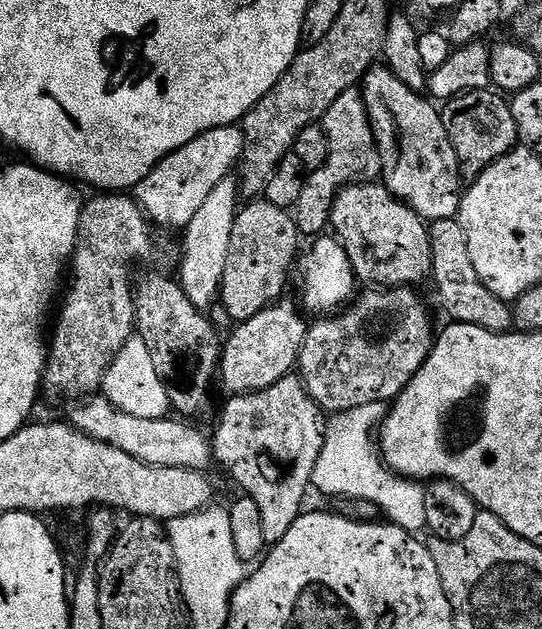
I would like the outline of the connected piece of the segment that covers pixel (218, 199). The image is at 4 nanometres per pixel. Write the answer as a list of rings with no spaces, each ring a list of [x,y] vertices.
[[[234,174],[227,175],[217,185],[213,193],[205,197],[201,209],[193,213],[193,221],[182,232],[183,260],[179,263],[177,281],[185,289],[189,301],[200,309],[207,309],[211,302],[219,299],[219,288],[223,285],[225,257],[229,257],[229,237],[233,233],[233,221],[241,206],[241,183]]]

